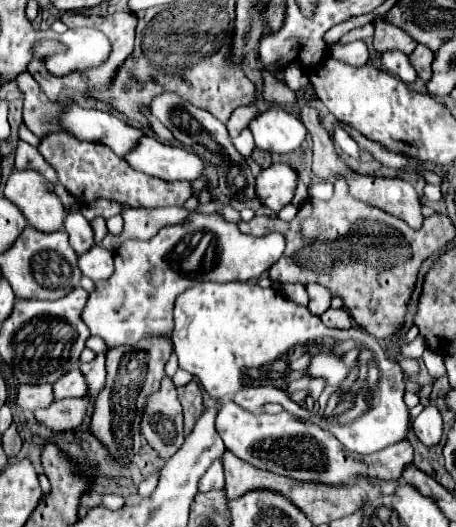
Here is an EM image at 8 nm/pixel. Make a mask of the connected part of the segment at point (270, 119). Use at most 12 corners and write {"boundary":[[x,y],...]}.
{"boundary":[[272,105],[250,123],[256,145],[292,153],[306,135],[294,113]]}

